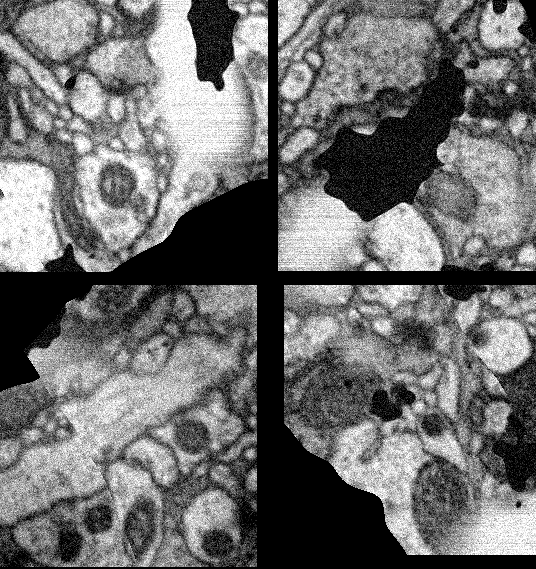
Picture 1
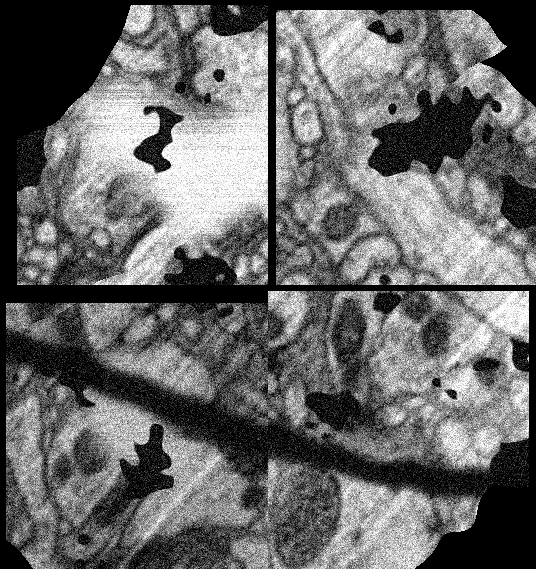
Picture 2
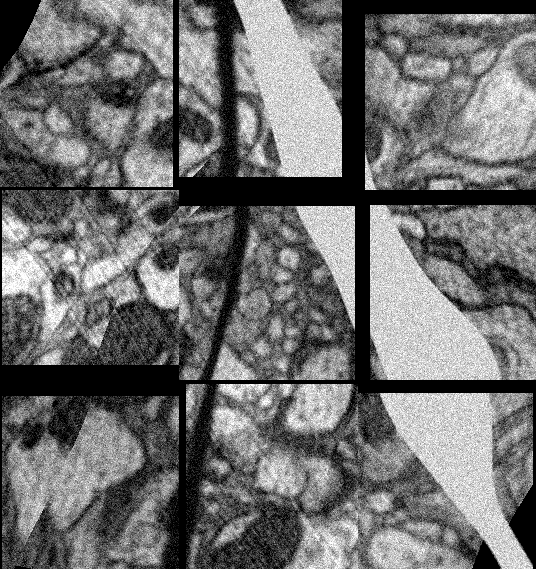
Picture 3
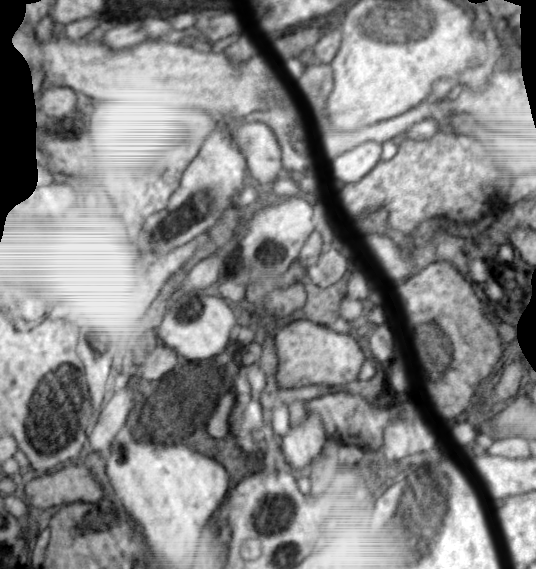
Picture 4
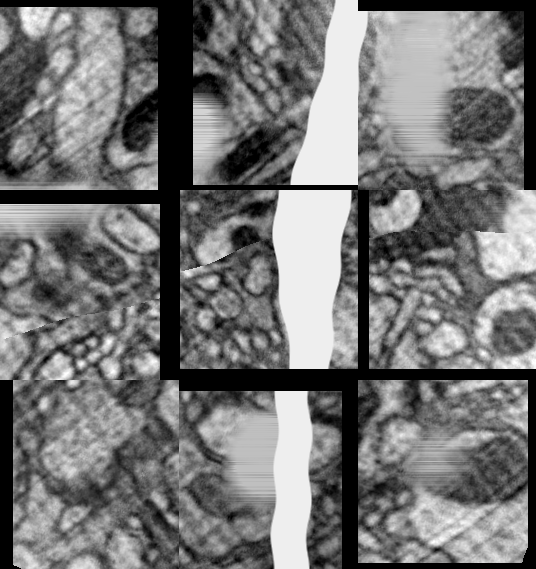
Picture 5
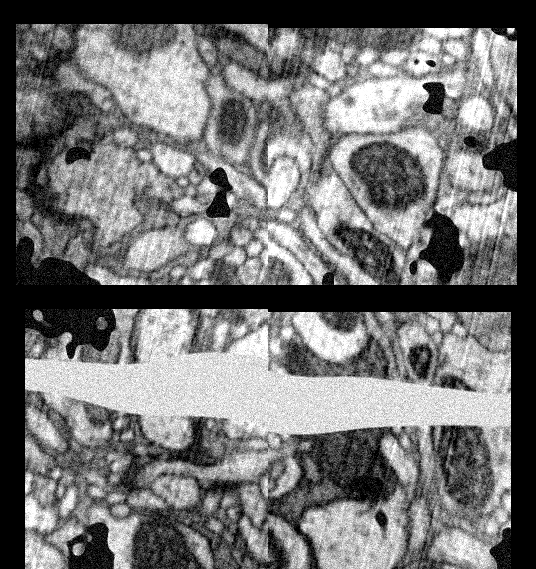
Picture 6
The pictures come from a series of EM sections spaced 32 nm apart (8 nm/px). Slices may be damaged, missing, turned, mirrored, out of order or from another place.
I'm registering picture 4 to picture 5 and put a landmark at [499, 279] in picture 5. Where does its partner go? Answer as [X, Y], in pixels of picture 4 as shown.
[223, 487]

